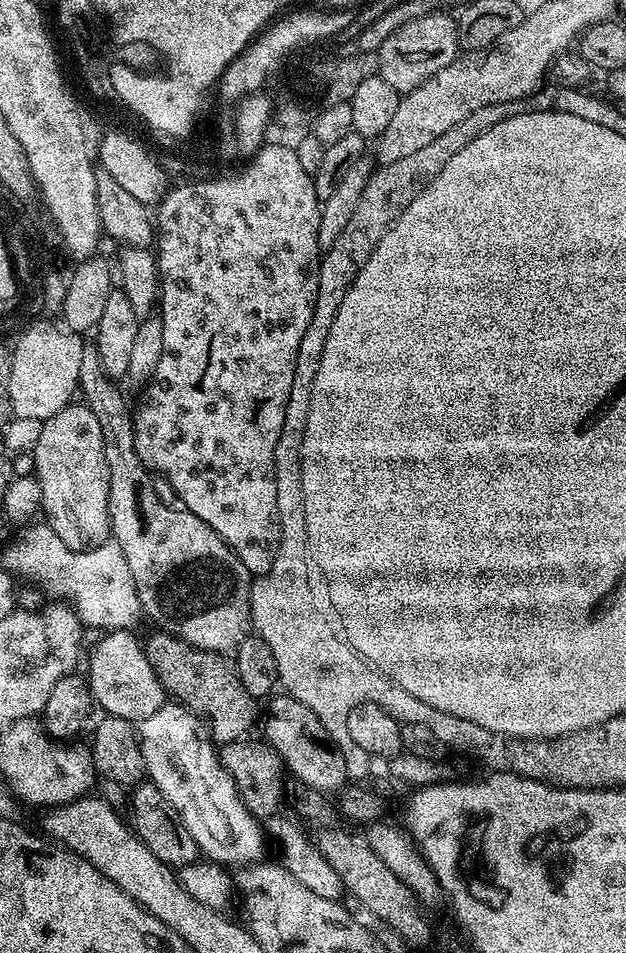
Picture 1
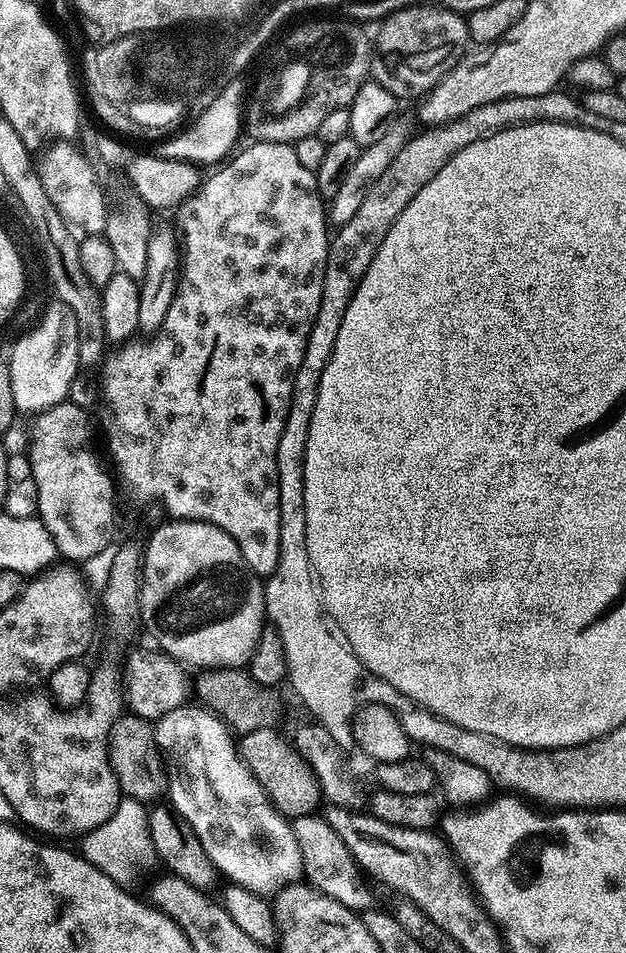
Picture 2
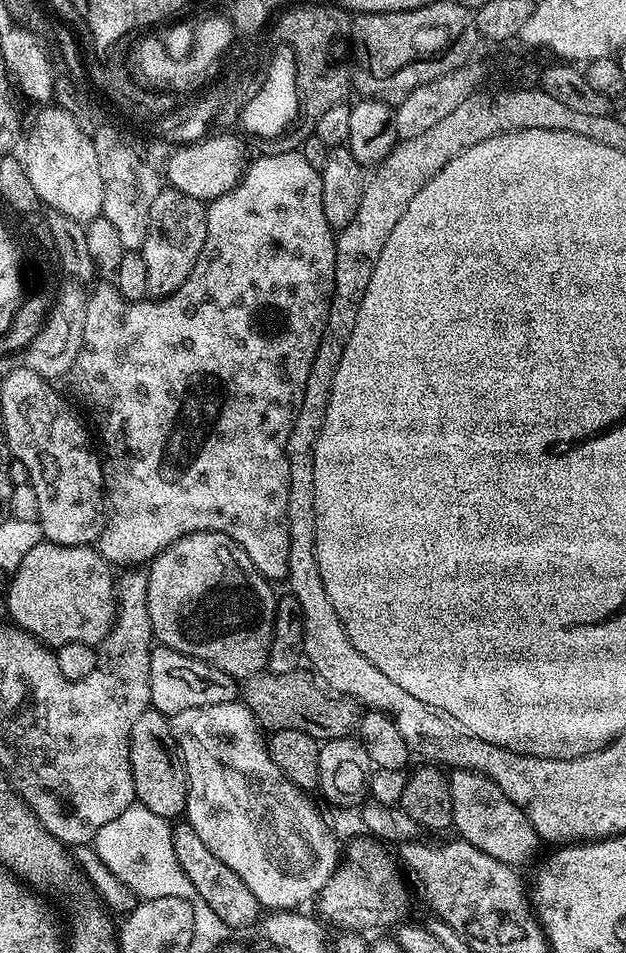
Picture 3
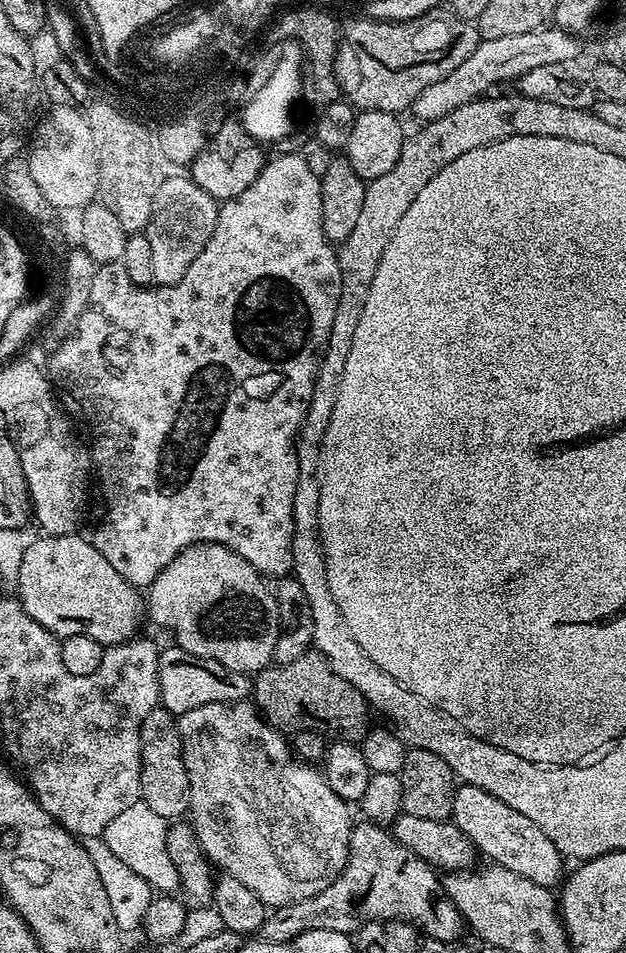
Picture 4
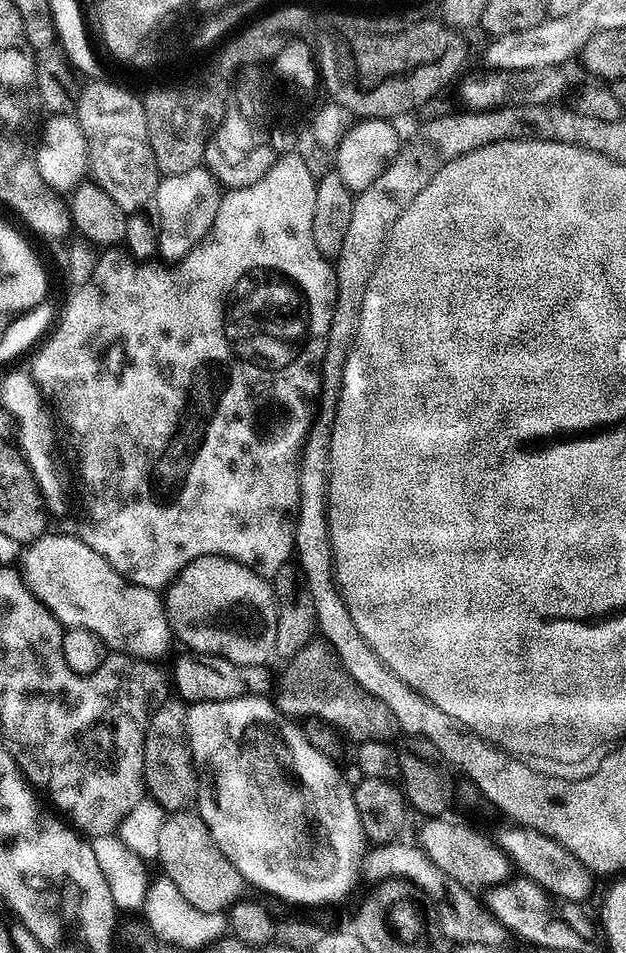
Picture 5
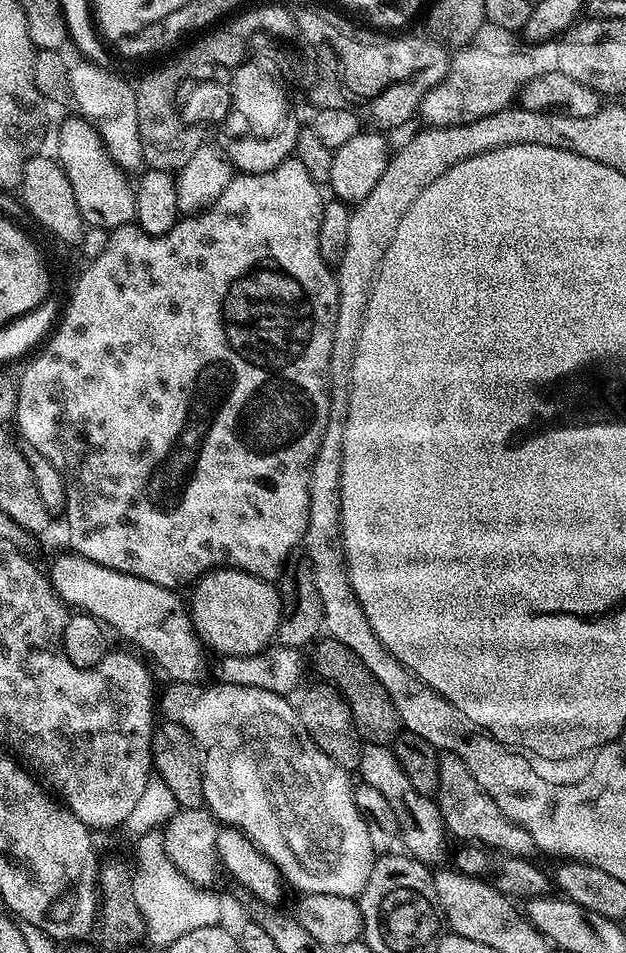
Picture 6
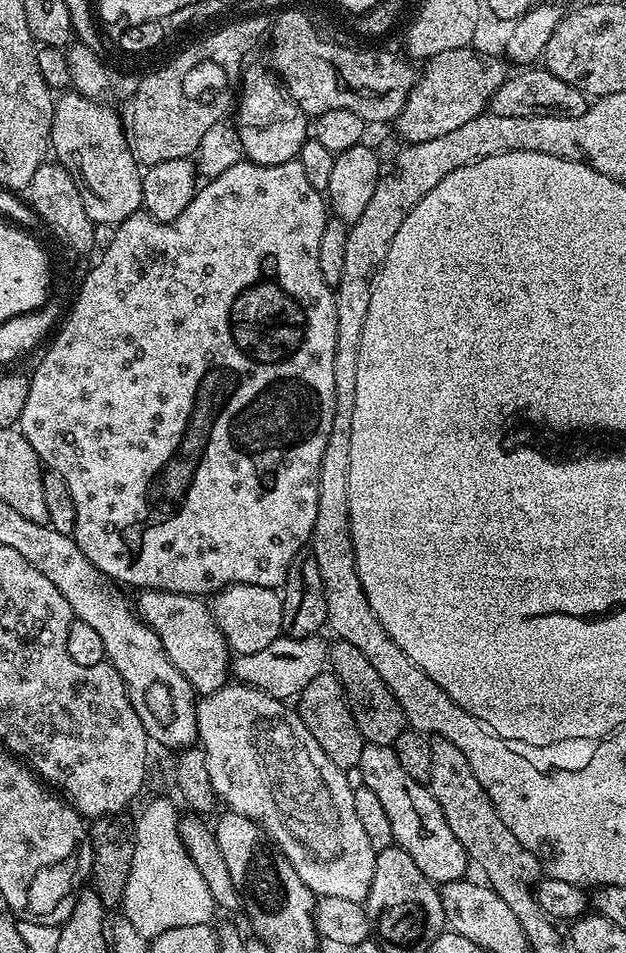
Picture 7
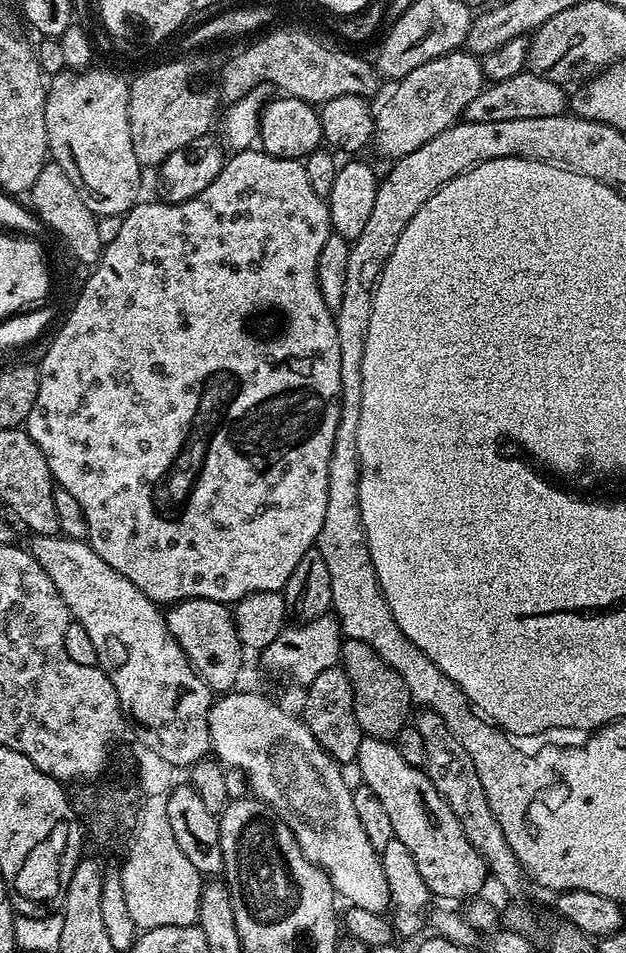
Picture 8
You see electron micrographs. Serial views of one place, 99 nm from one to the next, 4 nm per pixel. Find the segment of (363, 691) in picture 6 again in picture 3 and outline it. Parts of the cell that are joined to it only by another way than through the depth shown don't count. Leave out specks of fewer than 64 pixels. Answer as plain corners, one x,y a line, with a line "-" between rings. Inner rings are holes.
308,670
292,673
257,672
243,681
242,702
252,711
261,729
272,732
302,730
302,734
310,734
321,742
351,737
357,731
361,717
356,701
333,694

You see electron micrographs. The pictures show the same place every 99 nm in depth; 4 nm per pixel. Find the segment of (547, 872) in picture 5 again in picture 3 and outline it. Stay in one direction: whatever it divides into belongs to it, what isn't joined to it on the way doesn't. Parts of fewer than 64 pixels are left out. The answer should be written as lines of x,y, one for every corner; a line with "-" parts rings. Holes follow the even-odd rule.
454,768
447,773
450,786
450,803
454,806
452,828
461,840
470,842
478,850
498,858
498,862
521,866
542,847
542,841
530,818
510,798
498,790
490,778
480,772
471,772
465,768

